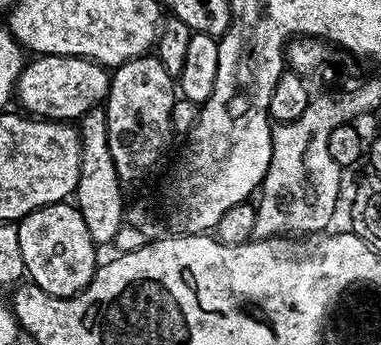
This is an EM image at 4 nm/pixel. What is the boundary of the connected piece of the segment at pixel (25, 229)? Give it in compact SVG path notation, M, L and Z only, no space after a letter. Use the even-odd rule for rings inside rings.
M57 201L48 207L40 207L17 222L17 227L20 264L25 276L33 284L48 291L48 295L56 295L57 297L75 297L76 294L88 287L88 283L93 279L94 272L97 271L100 264L99 250L88 231L88 226L84 224L84 215L80 215L77 204Z

